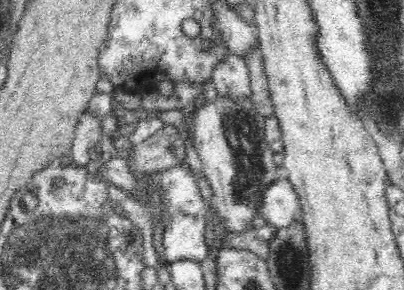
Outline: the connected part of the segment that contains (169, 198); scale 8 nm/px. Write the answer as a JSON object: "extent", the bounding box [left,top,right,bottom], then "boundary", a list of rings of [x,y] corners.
{"extent":[148,164,214,263],"boundary":[[[179,164],[167,168],[167,170],[156,171],[148,175],[150,185],[155,187],[156,196],[159,196],[160,210],[157,212],[158,221],[163,223],[164,233],[162,244],[164,254],[168,263],[177,260],[193,260],[201,262],[208,255],[205,232],[209,226],[205,221],[205,214],[214,210],[212,202],[204,198],[199,191],[197,178],[192,173],[189,165]]]}

